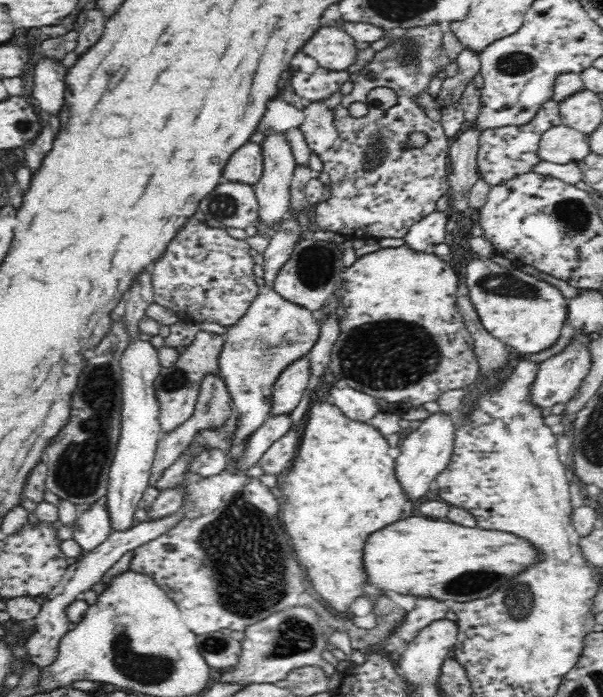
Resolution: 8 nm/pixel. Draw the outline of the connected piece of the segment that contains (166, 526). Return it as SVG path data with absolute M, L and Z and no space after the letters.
M178 509L173 513L166 516L161 516L157 519L147 519L133 526L126 532L111 532L108 540L104 541L91 550L87 555L83 556L80 560L70 561L65 573L60 578L59 583L54 586L52 590L46 595L42 601L42 606L38 616L32 620L32 632L24 638L24 650L26 656L13 656L13 661L9 666L9 674L17 674L19 677L24 674L26 664L31 664L36 668L47 667L56 660L60 640L71 629L71 622L66 614L67 606L78 598L80 592L90 590L94 584L98 584L102 577L115 562L118 562L125 552L129 550L136 550L138 546L152 542L160 536L164 536L166 532L170 532L172 528L176 528L182 520L184 520L183 510Z

